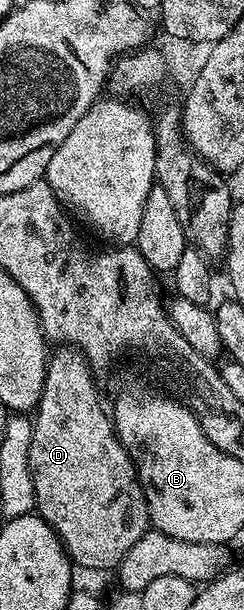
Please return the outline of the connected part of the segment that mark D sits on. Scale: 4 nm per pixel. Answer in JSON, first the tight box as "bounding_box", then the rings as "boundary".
{"bounding_box":[29,346,149,569],"boundary":[[[59,346],[50,353],[47,361],[47,373],[43,383],[43,393],[39,399],[38,408],[33,412],[33,427],[31,430],[31,445],[29,446],[29,470],[33,474],[33,490],[35,491],[35,512],[43,521],[59,535],[63,544],[63,550],[71,558],[72,565],[83,568],[111,568],[118,569],[119,563],[133,550],[133,546],[149,531],[149,517],[147,515],[147,503],[143,487],[139,485],[139,476],[135,473],[135,463],[129,458],[129,454],[123,448],[115,434],[115,426],[112,417],[103,409],[99,401],[99,388],[95,385],[96,373],[87,362],[87,357],[74,346]]]}

